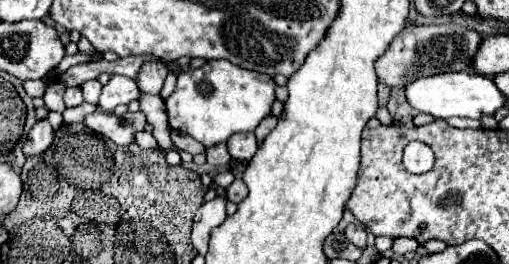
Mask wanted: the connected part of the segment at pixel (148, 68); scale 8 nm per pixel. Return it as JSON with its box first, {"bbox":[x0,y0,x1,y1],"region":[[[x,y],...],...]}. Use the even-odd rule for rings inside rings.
{"bbox":[138,63,166,95],"region":[[[144,63],[140,73],[138,73],[138,87],[144,93],[154,93],[158,95],[162,89],[162,83],[166,79],[166,65],[164,63]],[[162,79],[162,83],[160,83]]]}

